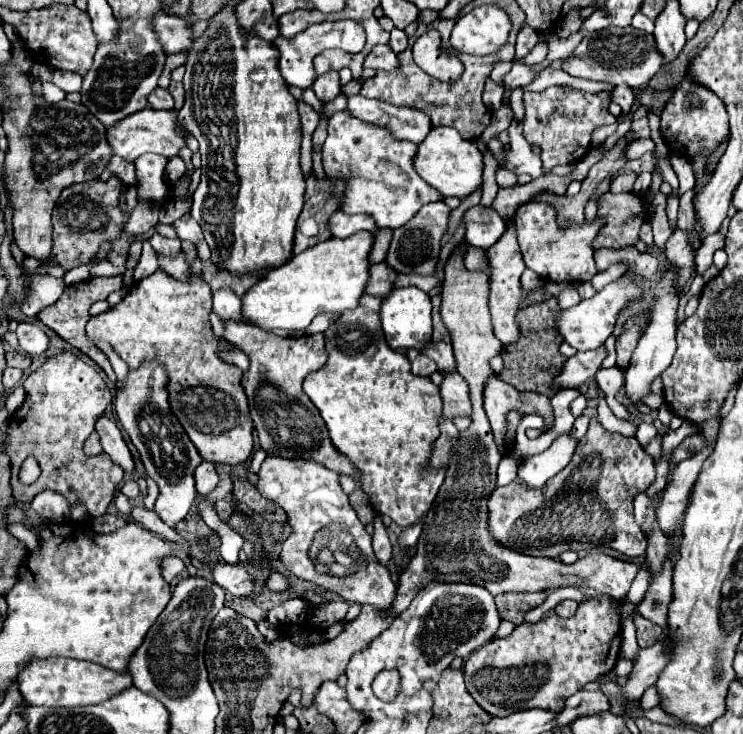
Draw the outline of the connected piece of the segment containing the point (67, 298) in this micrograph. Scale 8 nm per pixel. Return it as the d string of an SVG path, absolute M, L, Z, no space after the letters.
M117 275L117 277L91 277L91 279L87 279L87 281L69 285L69 287L63 291L63 295L59 297L59 301L57 301L55 305L43 309L43 311L37 315L37 321L41 321L43 325L47 325L49 329L53 329L61 339L65 339L67 343L71 343L73 347L77 347L81 353L89 355L89 359L93 359L93 361L107 373L107 377L109 377L113 383L117 381L117 377L115 377L115 373L113 373L113 369L111 369L107 357L87 339L87 335L85 335L85 325L87 325L87 321L89 321L89 307L91 307L95 301L99 301L99 299L107 299L109 293L119 291L121 287L123 287L123 277L121 277L121 275Z

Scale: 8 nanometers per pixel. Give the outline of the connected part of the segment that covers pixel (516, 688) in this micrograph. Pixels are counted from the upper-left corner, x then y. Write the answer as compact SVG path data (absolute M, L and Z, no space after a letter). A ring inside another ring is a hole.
M607 595L579 603L577 615L561 619L555 613L529 625L515 627L509 637L489 641L465 661L465 685L469 695L493 717L507 717L519 709L549 709L559 713L575 691L585 683L603 681L601 691L611 703L610 711L621 715L619 687L605 681L605 675L615 667L621 647L621 609Z

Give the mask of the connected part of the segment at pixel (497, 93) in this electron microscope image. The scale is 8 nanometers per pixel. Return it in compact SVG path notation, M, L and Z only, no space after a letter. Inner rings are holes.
M485 85L483 103L487 105L489 111L497 111L501 107L501 99L503 99L503 89L499 85Z

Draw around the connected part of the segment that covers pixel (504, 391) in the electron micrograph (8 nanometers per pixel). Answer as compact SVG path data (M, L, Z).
M495 375L487 383L485 389L485 411L495 435L495 443L501 451L503 457L509 453L509 443L507 443L507 413L517 411L517 413L539 413L547 419L553 419L553 409L551 401L545 395L537 393L519 393L515 387L507 385L505 381L499 381Z

